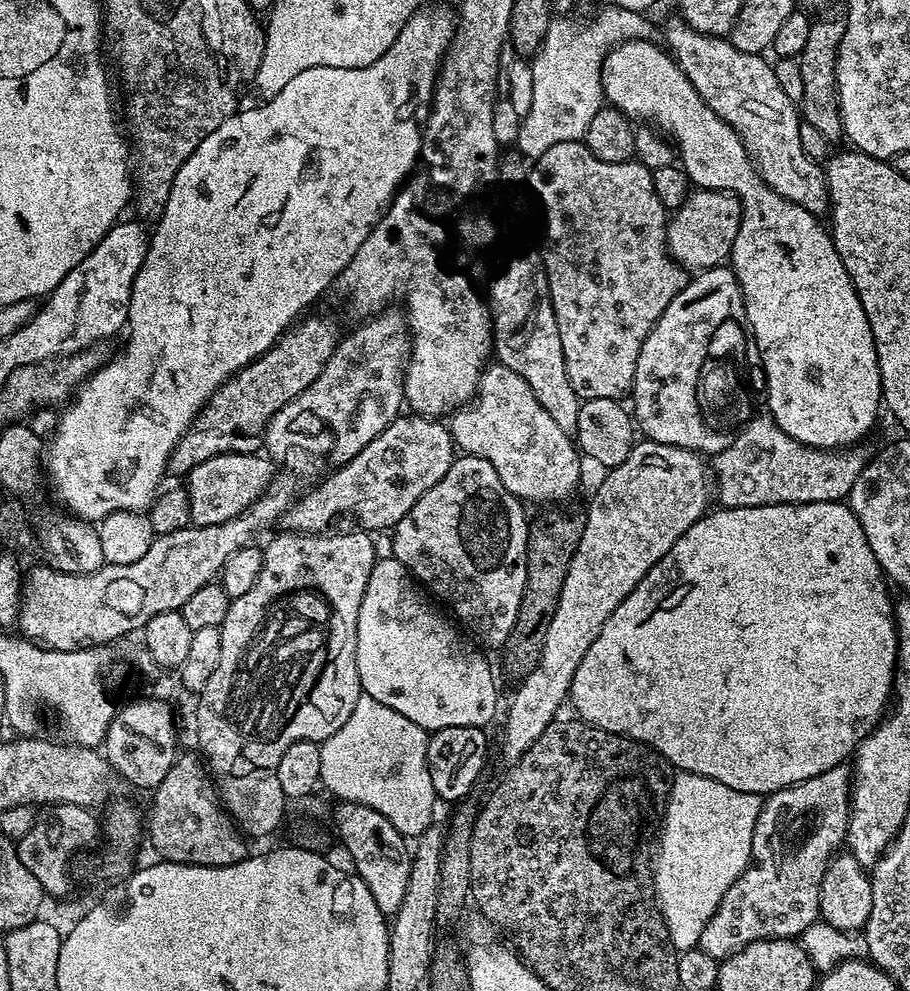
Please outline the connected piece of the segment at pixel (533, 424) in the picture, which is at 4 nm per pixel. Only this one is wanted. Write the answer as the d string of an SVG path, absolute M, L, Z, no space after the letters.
M499 362L489 363L484 369L474 399L451 413L450 431L453 445L461 453L490 462L490 466L494 466L494 474L502 478L502 486L506 486L506 490L521 502L527 502L529 505L540 504L536 506L564 502L560 500L566 499L580 480L582 458L571 435L559 429L558 422L555 422L550 414L546 414L542 402L534 398L534 390L530 390L526 378L514 374L514 370L502 366Z

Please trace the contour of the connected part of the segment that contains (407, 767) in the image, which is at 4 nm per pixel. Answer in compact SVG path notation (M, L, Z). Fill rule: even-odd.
M362 694L358 702L354 702L350 718L346 718L342 727L320 744L320 783L337 796L337 801L361 804L368 806L370 810L378 810L382 818L390 818L390 822L405 838L418 837L434 823L432 811L438 805L434 782L430 782L428 769L428 737L429 733L410 722L410 718L402 718L402 714L390 710L390 706Z

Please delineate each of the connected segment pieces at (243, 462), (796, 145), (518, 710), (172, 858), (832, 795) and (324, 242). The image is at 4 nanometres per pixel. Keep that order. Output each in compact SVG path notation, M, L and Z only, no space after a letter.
M227 452L221 456L210 458L206 462L202 462L198 466L194 466L194 470L189 472L186 477L186 491L189 498L189 518L193 525L196 526L214 526L218 522L226 522L230 518L234 518L238 514L242 514L242 510L246 510L246 506L250 506L256 499L264 493L264 485L269 484L274 475L272 469L273 461L267 455L257 454L255 452Z
M672 14L667 20L664 38L673 59L698 90L702 102L706 102L706 106L710 106L710 110L714 110L722 122L729 124L740 135L748 151L747 159L752 160L753 166L760 171L757 172L759 179L792 204L810 210L818 218L823 217L823 212L825 215L829 211L824 168L816 165L804 149L804 136L800 133L802 113L797 101L786 90L782 90L773 65L766 62L763 55L746 54L738 50L727 37L704 35L694 30L678 14Z
M641 439L633 443L632 453L618 466L607 469L603 473L604 481L596 488L588 508L584 512L584 529L576 552L568 567L566 578L562 582L562 594L558 598L558 610L554 610L554 618L550 618L550 630L546 630L546 642L542 646L542 654L538 666L530 675L519 681L520 689L512 696L508 704L508 713L504 716L504 741L500 744L500 756L505 765L517 764L534 746L534 742L546 726L550 726L557 719L559 710L569 699L572 691L572 679L582 662L586 658L586 650L594 646L598 634L602 634L602 626L618 610L620 603L646 578L646 574L660 561L709 511L710 500L710 468L706 465L705 457L698 452L691 452L682 446L666 446L662 442Z
M195 751L177 755L170 771L151 793L152 805L146 812L146 840L152 843L161 861L169 864L197 864L221 868L237 864L249 855L245 837L224 811L216 785Z
M847 763L839 764L830 770L826 770L822 774L814 774L814 778L806 778L794 786L771 793L771 795L761 803L758 822L754 826L752 863L749 864L747 870L736 879L734 886L730 886L730 890L728 890L722 898L718 910L714 912L710 918L710 922L706 922L706 930L702 930L702 934L700 935L700 942L698 945L700 951L710 954L710 958L723 962L729 960L734 954L738 954L743 948L748 947L749 944L755 944L758 940L791 940L793 938L798 938L811 924L817 923L817 921L820 920L820 891L822 890L822 878L826 874L826 866L831 862L832 857L841 851L842 845L845 843L848 834L849 807L850 768Z
M427 4L417 8L406 26L398 30L394 46L390 46L390 50L386 50L386 54L382 54L378 62L370 62L370 66L361 68L314 66L310 70L302 70L302 74L290 78L290 82L286 82L286 86L282 86L282 91L274 94L274 98L257 103L257 108L248 108L245 112L244 109L238 110L230 118L226 118L226 122L222 122L222 126L218 126L214 134L202 138L194 154L190 154L190 158L182 162L170 186L170 198L164 212L155 221L146 258L134 278L126 325L128 341L113 360L111 357L75 389L74 395L63 405L56 429L52 431L46 444L46 480L52 483L57 498L77 520L99 522L116 511L147 513L161 491L160 479L164 472L166 476L169 471L174 446L182 438L182 434L186 434L206 401L227 380L233 379L237 372L241 372L247 364L268 351L297 323L301 314L309 311L307 308L327 288L331 289L335 285L350 258L358 254L358 246L366 242L370 230L374 230L384 212L392 205L392 197L412 175L420 159L420 142L424 134L424 123L428 120L428 109L432 107L436 77L444 62L444 54L452 47L456 35L457 21L454 19L453 9L451 12L444 4Z

